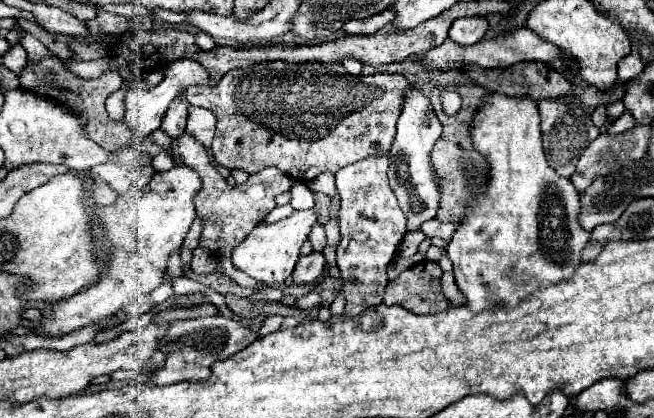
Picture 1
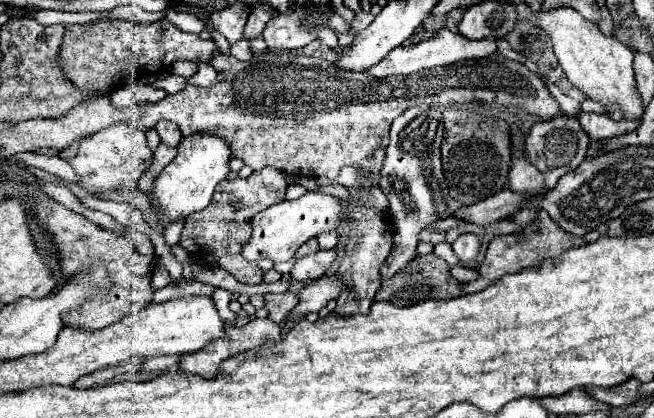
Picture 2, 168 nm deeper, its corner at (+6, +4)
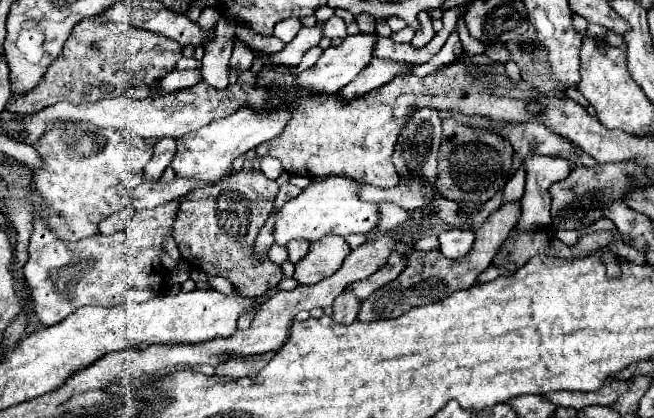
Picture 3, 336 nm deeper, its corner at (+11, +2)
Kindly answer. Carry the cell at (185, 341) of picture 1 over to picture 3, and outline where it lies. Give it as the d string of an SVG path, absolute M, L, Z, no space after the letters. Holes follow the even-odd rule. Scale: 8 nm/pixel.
M264 353L264 355L254 355L254 357L238 357L238 359L230 359L222 365L216 367L216 375L230 375L230 377L242 377L242 375L250 375L256 373L258 369L262 369L274 353Z

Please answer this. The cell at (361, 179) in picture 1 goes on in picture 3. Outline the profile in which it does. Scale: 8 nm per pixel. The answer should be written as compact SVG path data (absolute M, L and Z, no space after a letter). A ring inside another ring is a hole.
M346 289L340 297L336 297L336 301L334 301L334 313L332 306L324 308L323 312L325 315L332 315L332 319L336 323L348 325L348 323L352 323L356 319L358 309L360 309L360 301L352 295L350 289Z

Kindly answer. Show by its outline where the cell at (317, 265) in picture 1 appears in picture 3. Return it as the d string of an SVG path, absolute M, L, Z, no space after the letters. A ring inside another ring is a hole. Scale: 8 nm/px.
M326 235L324 239L310 243L308 255L296 263L294 279L302 285L314 285L338 271L350 251L352 249L344 237Z

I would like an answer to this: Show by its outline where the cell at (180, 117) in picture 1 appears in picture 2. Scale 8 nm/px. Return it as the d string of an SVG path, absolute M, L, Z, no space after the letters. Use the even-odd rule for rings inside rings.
M159 121L155 125L155 131L159 133L161 141L169 147L177 147L179 139L181 139L181 131L179 131L179 125L173 125L171 121Z

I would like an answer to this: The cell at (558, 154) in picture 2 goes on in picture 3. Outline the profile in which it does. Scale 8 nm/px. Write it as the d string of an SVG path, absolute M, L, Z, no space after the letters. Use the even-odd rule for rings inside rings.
M534 155L524 161L526 165L526 191L522 195L522 215L516 231L534 231L552 225L550 217L550 185L570 175L568 159L554 159Z

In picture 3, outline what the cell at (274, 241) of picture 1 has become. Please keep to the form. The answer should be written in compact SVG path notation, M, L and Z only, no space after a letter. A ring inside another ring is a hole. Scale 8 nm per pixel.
M332 175L320 183L308 185L298 197L290 199L278 213L276 213L276 227L274 237L278 245L288 245L290 239L306 239L318 241L328 233L334 235L350 235L350 233L370 233L378 229L380 211L378 203L366 203L358 197L362 181L356 181L348 175Z

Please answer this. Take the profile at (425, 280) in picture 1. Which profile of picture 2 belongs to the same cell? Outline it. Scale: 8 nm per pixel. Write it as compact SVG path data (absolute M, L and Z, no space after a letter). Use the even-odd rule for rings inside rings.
M429 253L429 255L415 257L405 269L401 269L401 273L395 273L393 277L385 279L381 289L375 295L375 301L391 301L397 307L409 307L425 299L453 299L459 295L461 295L459 281L455 281L447 273L447 263L441 257Z

